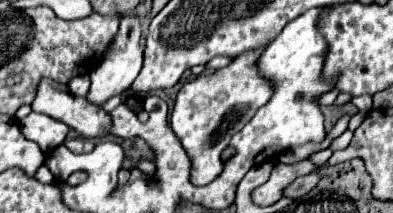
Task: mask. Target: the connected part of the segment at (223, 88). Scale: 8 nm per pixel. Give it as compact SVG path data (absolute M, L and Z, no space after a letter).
M266 44L242 52L240 56L232 58L226 68L220 68L212 74L200 74L180 88L176 104L170 112L170 128L182 142L182 148L192 162L190 182L194 186L206 186L220 176L224 170L220 160L222 150L230 144L230 138L248 124L254 112L272 98L274 84L262 78L256 68L256 62L264 50Z

